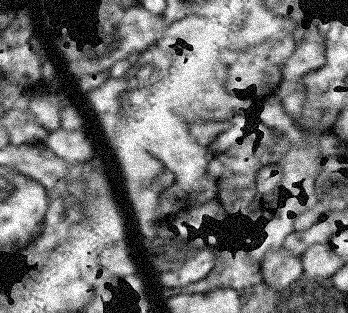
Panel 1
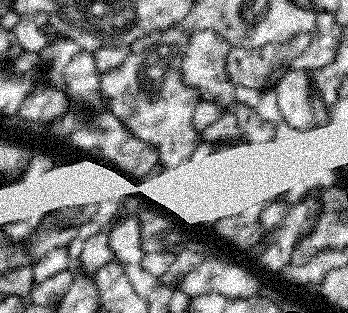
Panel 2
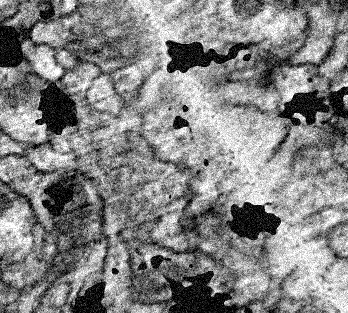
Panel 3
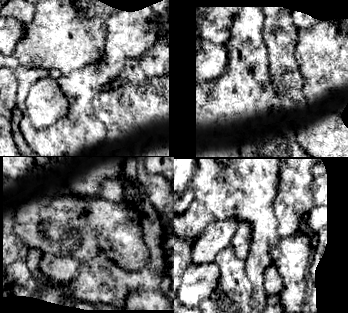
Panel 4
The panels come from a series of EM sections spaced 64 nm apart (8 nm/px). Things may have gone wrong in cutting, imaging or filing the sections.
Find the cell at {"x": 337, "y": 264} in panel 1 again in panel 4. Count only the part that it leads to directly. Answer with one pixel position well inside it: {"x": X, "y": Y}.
{"x": 241, "y": 245}

